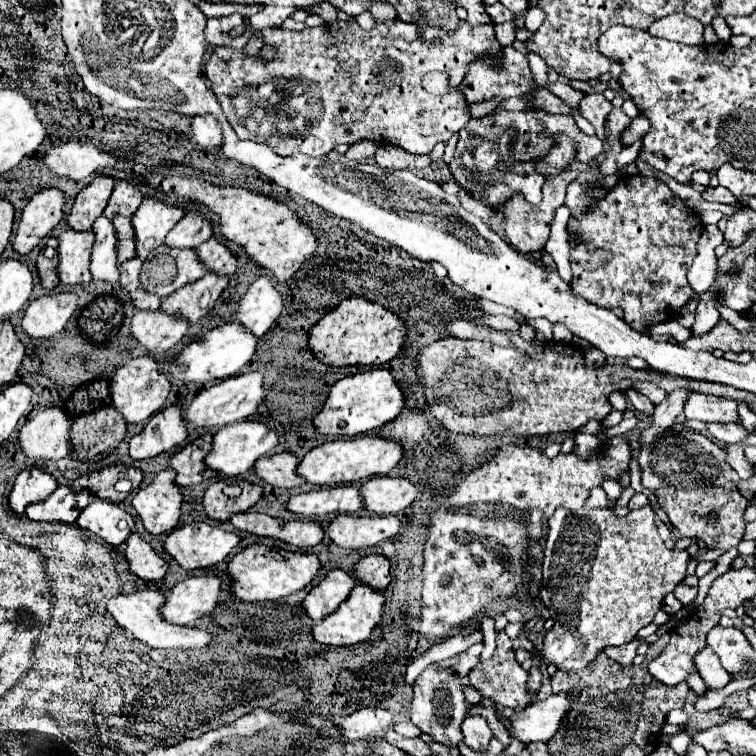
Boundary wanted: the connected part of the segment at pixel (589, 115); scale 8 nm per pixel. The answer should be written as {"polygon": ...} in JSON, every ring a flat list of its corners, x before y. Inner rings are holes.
{"polygon":[[589,93,579,103,579,115,585,117,595,127,595,133,603,141,603,150,607,153,612,151,612,146,609,145,603,131,605,131,605,119,607,119,607,115,609,115,611,109,613,109,611,103,605,101,601,93]]}

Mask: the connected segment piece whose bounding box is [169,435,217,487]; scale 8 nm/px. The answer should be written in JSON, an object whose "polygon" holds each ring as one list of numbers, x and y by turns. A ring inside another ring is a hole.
{"polygon":[[203,435,191,443,187,443,181,451,173,453,169,457,169,467,177,471,175,485,185,487,185,485,195,485,201,483,203,479,213,479,217,475,211,475,207,467,203,469,203,455,211,449,211,435]]}

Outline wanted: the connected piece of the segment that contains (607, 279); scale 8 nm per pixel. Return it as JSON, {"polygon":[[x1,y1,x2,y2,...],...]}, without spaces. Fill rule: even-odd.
{"polygon":[[625,175,617,181,617,185,607,193,607,199,589,211,585,217,571,219,569,227,575,227,579,235,583,235,583,243,571,249,571,271,573,283,571,289,575,295,583,295,587,301,599,307,621,307,623,319,629,327,643,331,643,327,665,321,689,301,695,299,693,289,687,283,687,271,691,261,695,259,697,239,701,235,703,225,695,215,663,181,643,175]]}

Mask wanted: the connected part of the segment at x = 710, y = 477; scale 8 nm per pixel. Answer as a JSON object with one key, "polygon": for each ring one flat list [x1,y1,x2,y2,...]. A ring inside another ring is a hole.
{"polygon":[[663,431,651,445,641,449,639,465,643,487,659,499,673,529,681,537,699,537,713,549,739,545,745,531,743,511,749,501,735,489,739,477,725,463,721,447,693,431],[701,513,717,513,719,517,715,523,707,523]]}

